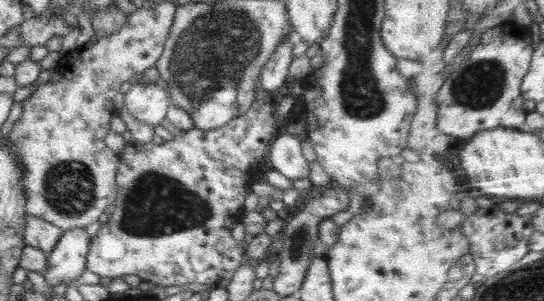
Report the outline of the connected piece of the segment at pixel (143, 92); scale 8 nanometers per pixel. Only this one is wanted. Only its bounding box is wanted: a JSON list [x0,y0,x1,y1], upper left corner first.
[124,83,173,125]

